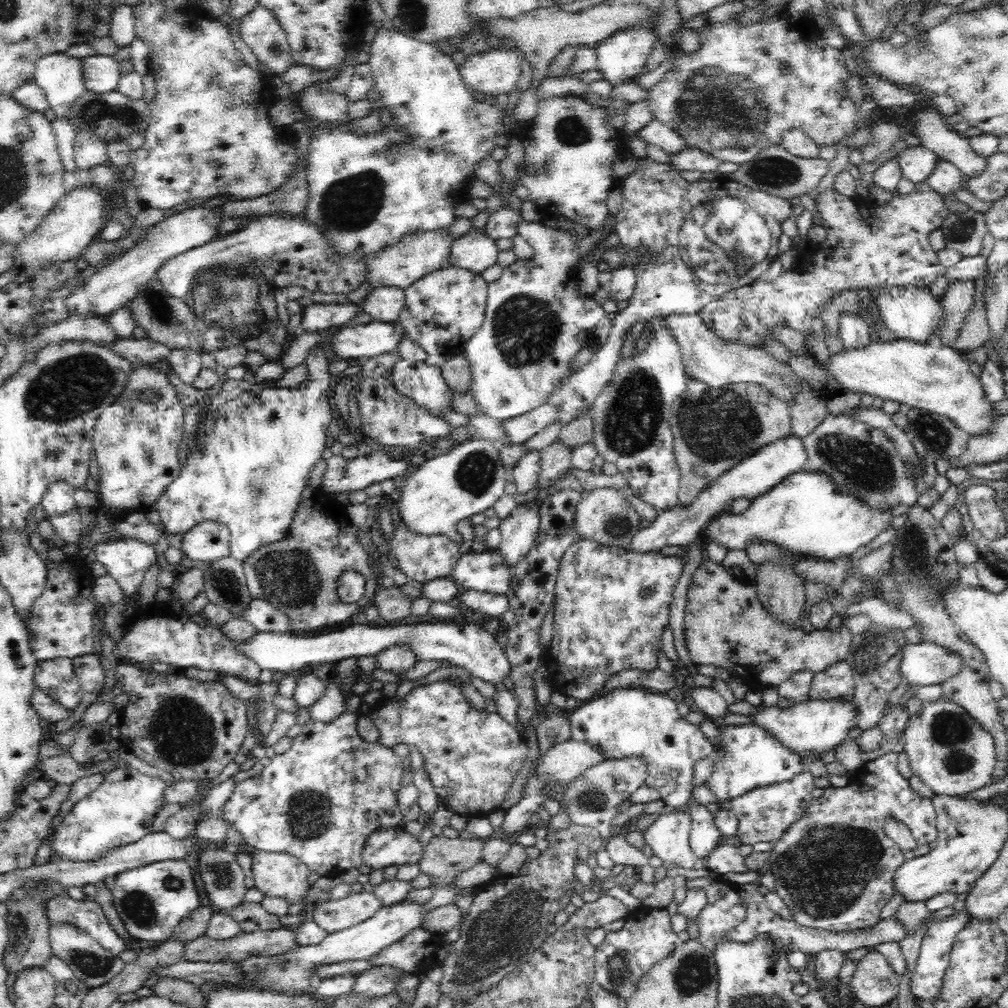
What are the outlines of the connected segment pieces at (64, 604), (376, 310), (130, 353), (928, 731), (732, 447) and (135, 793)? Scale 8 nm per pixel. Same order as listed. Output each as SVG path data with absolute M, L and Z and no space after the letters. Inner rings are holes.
M79 556L66 558L68 569L47 570L47 582L42 595L26 620L30 649L37 662L56 658L76 659L98 650L96 600L92 588L94 577Z
M381 286L373 288L362 299L362 312L370 314L372 320L393 323L405 305L405 288Z
M133 337L122 340L117 339L115 342L106 345L114 350L114 354L118 357L124 357L124 359L130 361L135 368L152 362L168 360L171 352L168 346L155 342L150 338L142 338L142 340L136 340Z
M948 697L923 702L922 712L909 718L901 736L912 774L919 776L936 794L961 796L984 788L992 780L996 766L992 733Z
M688 377L684 394L671 405L668 423L673 445L675 439L684 439L694 456L702 460L698 464L702 470L682 474L677 497L678 505L685 507L692 504L713 480L727 473L738 462L751 457L762 446L790 436L792 413L786 401L776 398L759 384L732 383L714 388ZM676 418L680 420L680 436L676 436Z
M128 766L106 773L102 783L89 795L77 801L59 824L52 841L52 849L63 859L73 861L98 860L105 851L132 844L150 833L150 824L164 806L164 790L168 784L160 778L147 776Z

